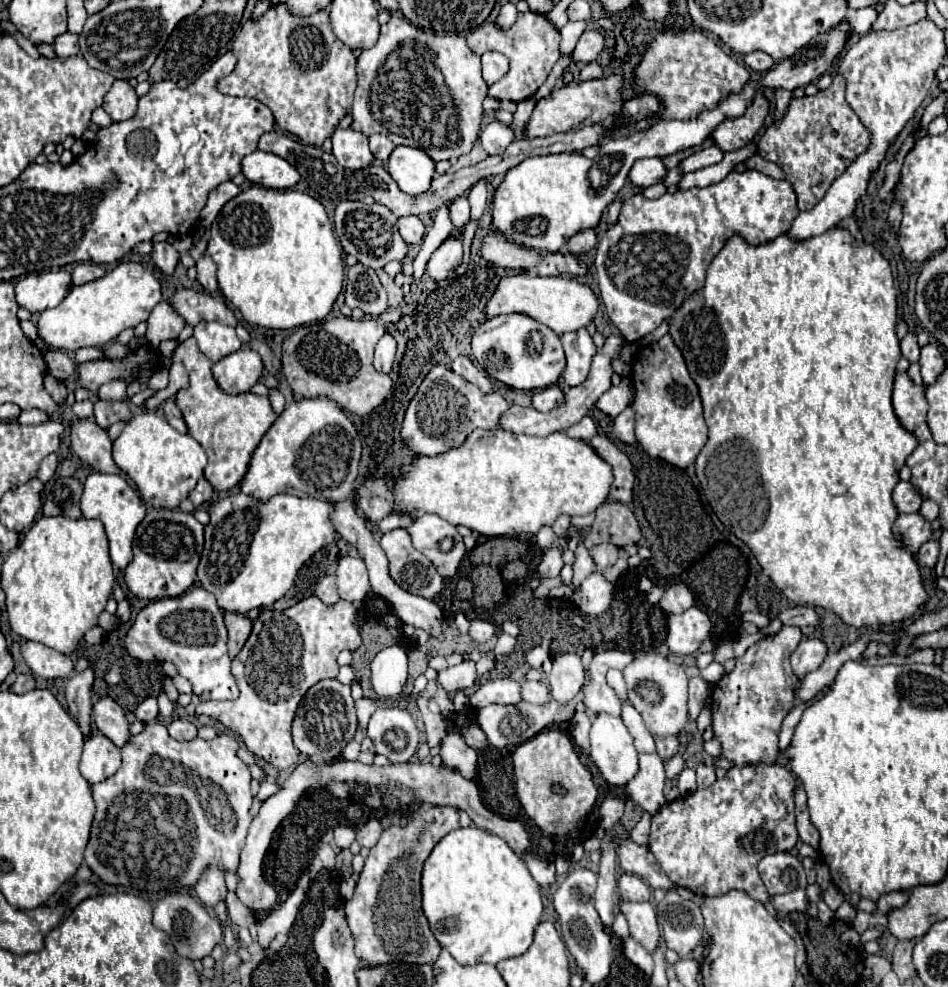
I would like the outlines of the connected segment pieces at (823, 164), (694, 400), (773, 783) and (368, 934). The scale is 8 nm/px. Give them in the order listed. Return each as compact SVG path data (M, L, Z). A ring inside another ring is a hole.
M837 75L829 89L817 91L813 97L791 99L783 119L765 129L759 141L759 155L781 167L797 193L799 209L809 211L825 197L831 183L865 153L870 140L869 130L845 99L845 79Z
M665 335L657 343L643 347L631 367L631 381L635 387L635 435L637 443L651 455L673 463L675 467L689 467L695 463L697 451L705 445L707 425L703 419L701 397L693 383L683 355L677 345Z
M779 763L731 767L727 775L715 781L711 787L697 789L691 795L679 797L653 815L649 851L655 855L661 869L677 887L685 887L695 895L725 895L733 889L739 889L755 901L767 903L769 893L757 873L757 863L767 853L791 851L795 847L799 839L795 829L795 787L797 775Z
M425 807L419 809L405 827L389 827L371 847L361 871L355 895L345 905L347 923L355 937L355 953L361 965L373 963L429 963L437 961L441 945L435 941L421 911L421 867L429 851L449 831L459 827L459 809Z

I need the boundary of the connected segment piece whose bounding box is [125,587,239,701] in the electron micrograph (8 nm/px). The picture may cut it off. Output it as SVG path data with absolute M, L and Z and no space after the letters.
M193 587L185 595L179 597L165 597L159 601L149 603L143 607L135 619L135 623L129 627L125 635L125 647L131 657L135 657L141 663L149 661L171 661L179 675L187 677L193 685L193 693L201 699L237 699L239 689L235 685L235 679L231 675L231 659L227 655L227 629L223 625L223 611L217 607L217 601L209 591L203 587Z

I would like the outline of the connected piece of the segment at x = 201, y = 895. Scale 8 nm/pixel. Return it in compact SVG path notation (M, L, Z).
M209 867L209 871L205 871L205 875L199 879L199 883L195 885L195 895L197 899L211 911L215 909L215 905L219 901L225 901L227 889L225 889L225 877L217 867Z

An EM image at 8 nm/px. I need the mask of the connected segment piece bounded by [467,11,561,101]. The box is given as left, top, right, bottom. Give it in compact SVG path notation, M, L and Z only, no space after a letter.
M519 13L515 25L507 31L497 29L493 23L485 23L479 25L475 31L471 31L467 35L467 43L471 47L471 51L483 55L485 51L499 51L509 59L509 71L507 75L503 75L499 81L495 81L489 87L489 97L497 99L497 101L523 101L533 97L533 93L543 85L543 81L547 79L547 75L551 73L553 65L559 61L559 43L561 43L561 35L557 29L553 29L553 25L547 21L545 15L541 13Z

